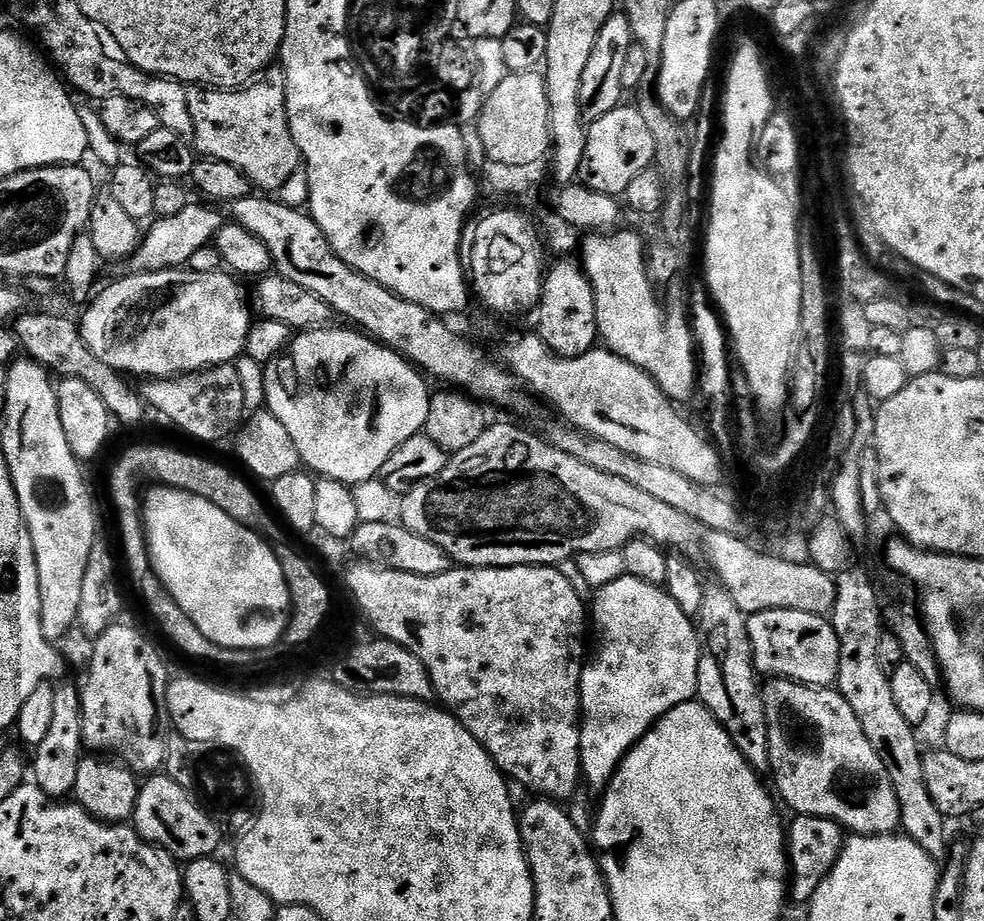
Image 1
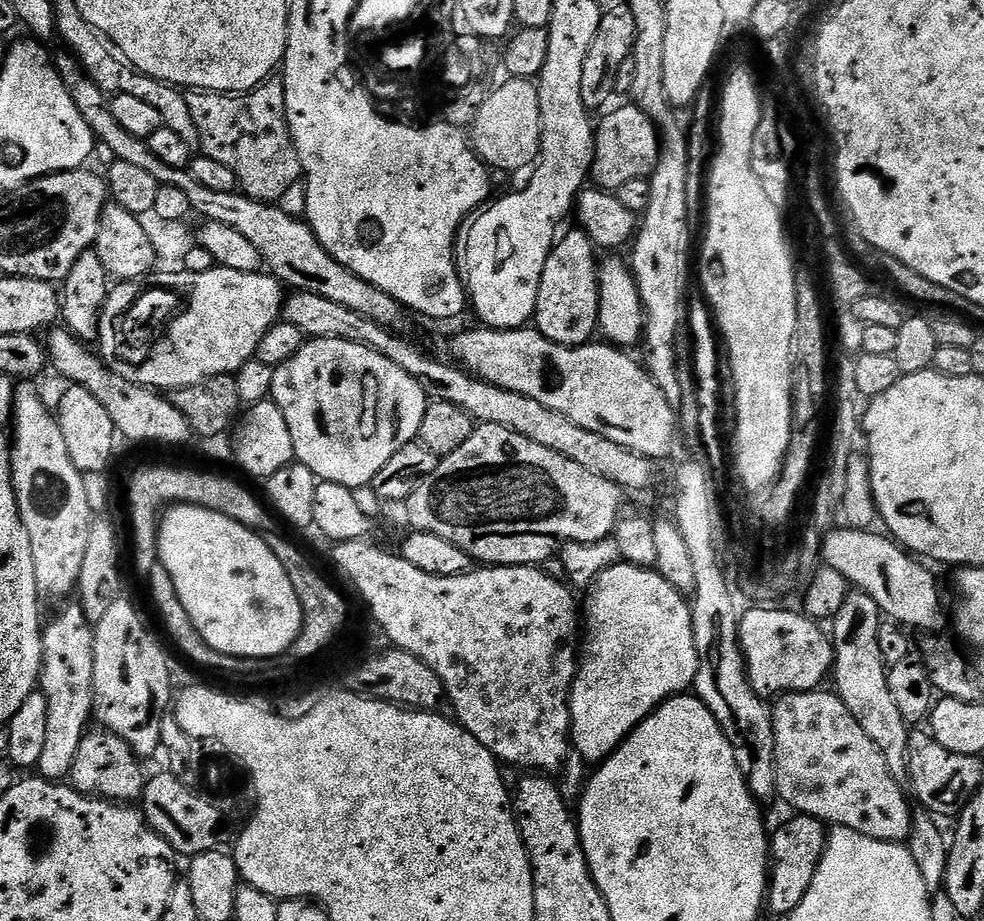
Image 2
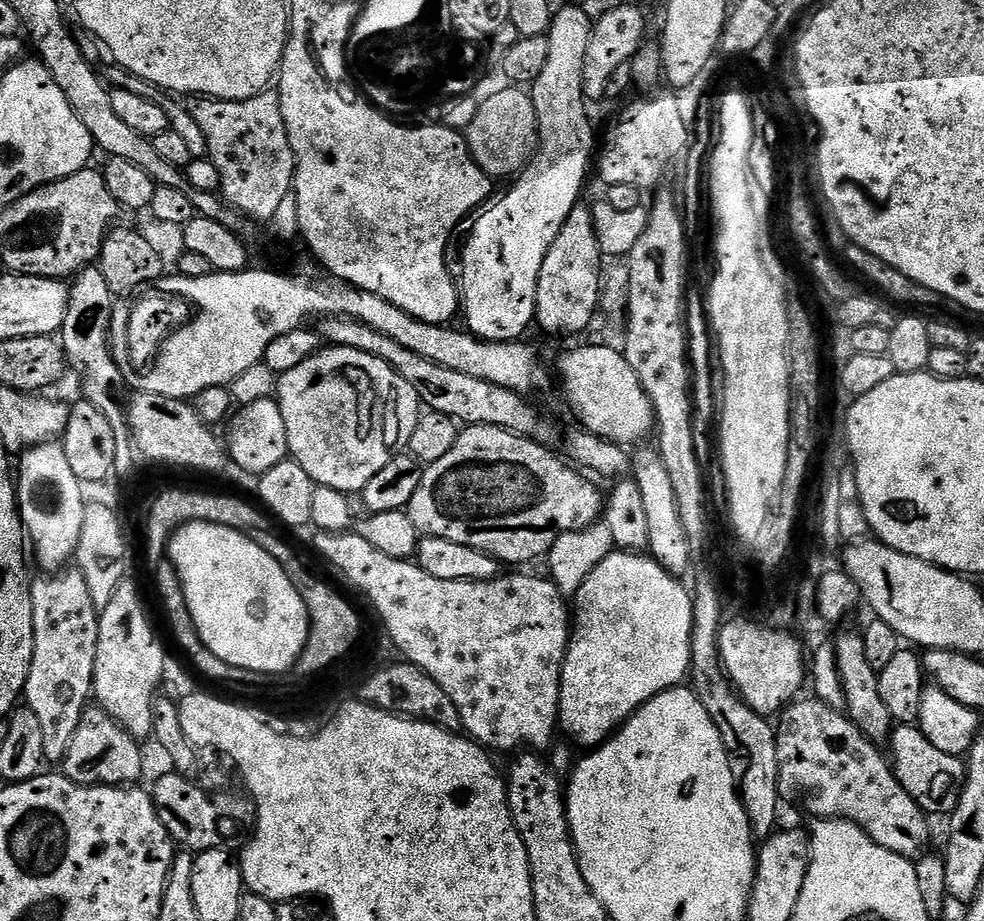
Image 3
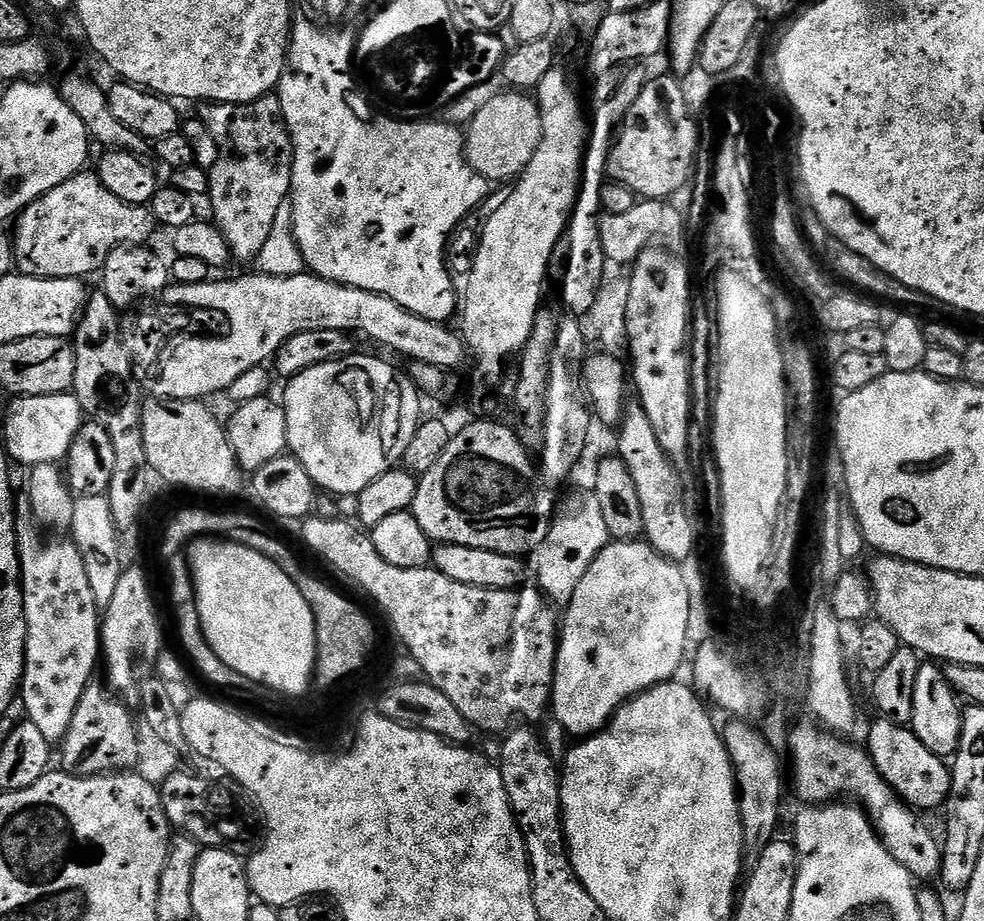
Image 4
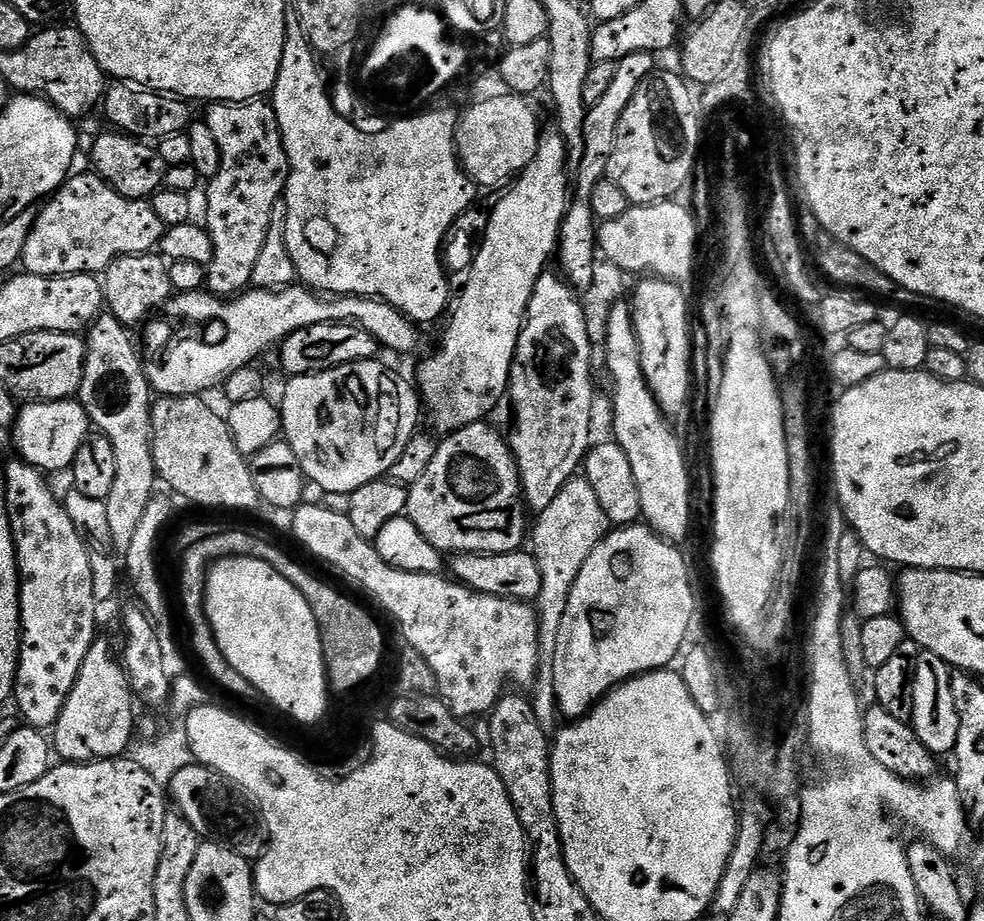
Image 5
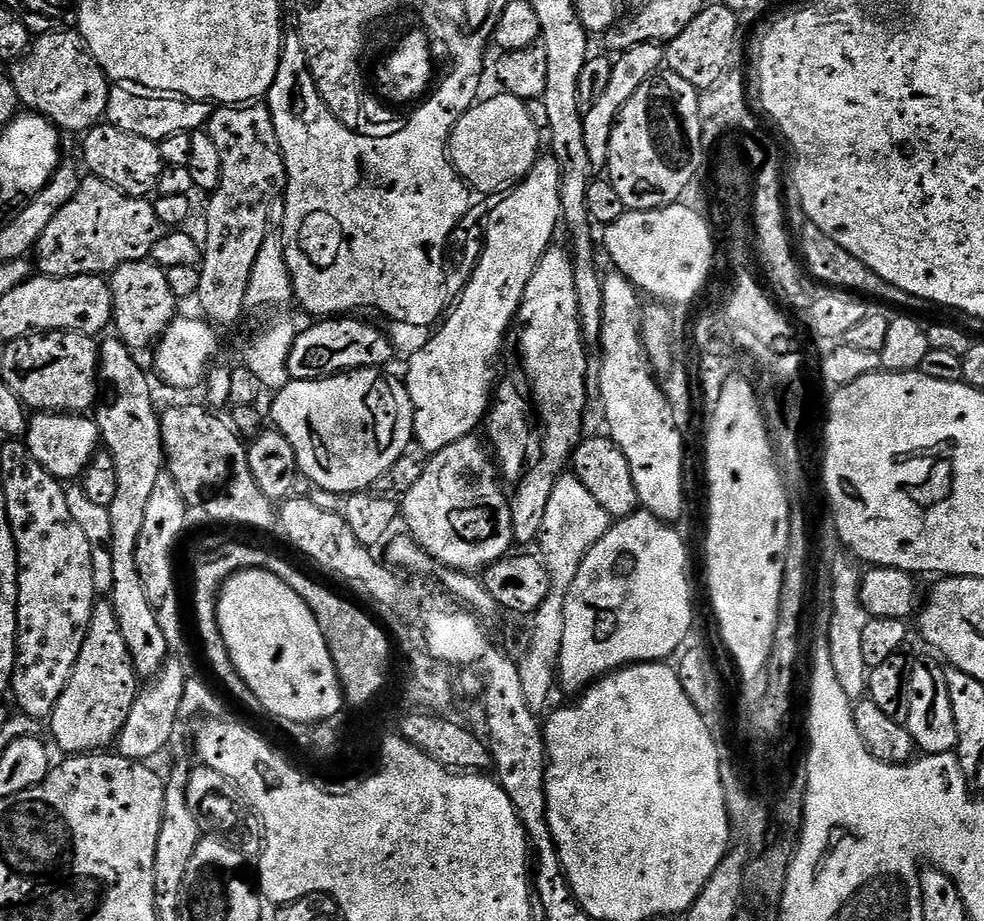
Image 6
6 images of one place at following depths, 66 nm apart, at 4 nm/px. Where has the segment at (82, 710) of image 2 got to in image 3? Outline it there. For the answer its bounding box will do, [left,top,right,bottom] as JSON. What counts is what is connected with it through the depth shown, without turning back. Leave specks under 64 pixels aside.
[23,570,100,761]

